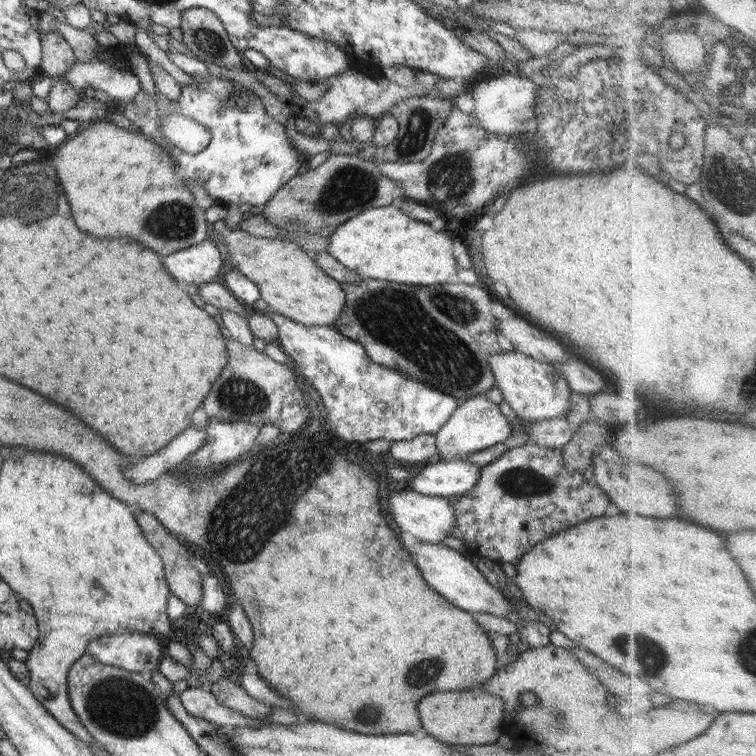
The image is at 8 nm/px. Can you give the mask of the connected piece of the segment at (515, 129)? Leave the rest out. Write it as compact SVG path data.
M511 73L486 80L473 90L474 109L470 114L478 128L490 134L511 135L521 133L536 119L537 90L541 88L528 77Z

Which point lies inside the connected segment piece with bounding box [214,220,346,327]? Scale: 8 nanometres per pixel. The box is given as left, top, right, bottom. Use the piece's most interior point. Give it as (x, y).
(289, 281)

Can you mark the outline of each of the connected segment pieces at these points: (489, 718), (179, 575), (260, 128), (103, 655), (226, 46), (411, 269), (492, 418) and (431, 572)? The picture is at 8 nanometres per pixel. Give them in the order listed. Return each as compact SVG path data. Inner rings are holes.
M478 688L466 692L436 692L428 694L418 704L418 714L424 730L448 745L494 744L504 732L504 701Z
M137 510L134 515L148 542L162 557L165 568L165 579L171 590L171 594L177 596L181 602L184 602L188 606L201 605L203 598L203 574L192 565L191 556L186 546L182 542L178 542L176 535L168 532L168 529L164 528L162 523L153 514Z
M209 73L205 80L193 79L193 85L181 84L181 95L176 106L185 114L189 114L200 127L204 126L211 133L211 140L210 145L196 155L174 151L172 159L177 160L178 171L186 182L198 180L208 195L221 204L240 206L247 202L251 206L265 205L286 184L286 181L292 180L292 177L298 174L305 155L300 153L288 139L284 126L266 114L266 109L258 95L223 76L216 77ZM224 96L228 97L226 105L221 101ZM230 96L236 96L241 101L234 103L230 100Z
M112 633L88 643L87 653L101 664L132 673L148 674L160 663L161 644L154 635Z
M194 7L181 14L180 30L186 44L197 59L206 60L227 69L242 66L242 55L229 39L222 21L212 11Z
M392 204L362 211L333 228L327 237L330 256L364 279L431 287L459 282L452 238L414 220Z
M478 394L465 399L465 402L452 414L450 420L434 436L439 460L451 461L458 457L466 458L479 450L504 443L511 434L511 422L502 414L499 406L488 400L484 394Z
M417 542L409 548L414 564L419 568L424 580L450 604L470 614L486 612L496 618L507 618L507 614L514 609L512 601L505 598L498 589L492 587L478 568L456 551L443 543Z

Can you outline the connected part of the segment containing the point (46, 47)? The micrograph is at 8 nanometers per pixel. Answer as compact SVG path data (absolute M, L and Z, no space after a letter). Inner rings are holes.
M41 32L42 60L40 70L48 77L59 77L75 63L74 51L58 32Z

